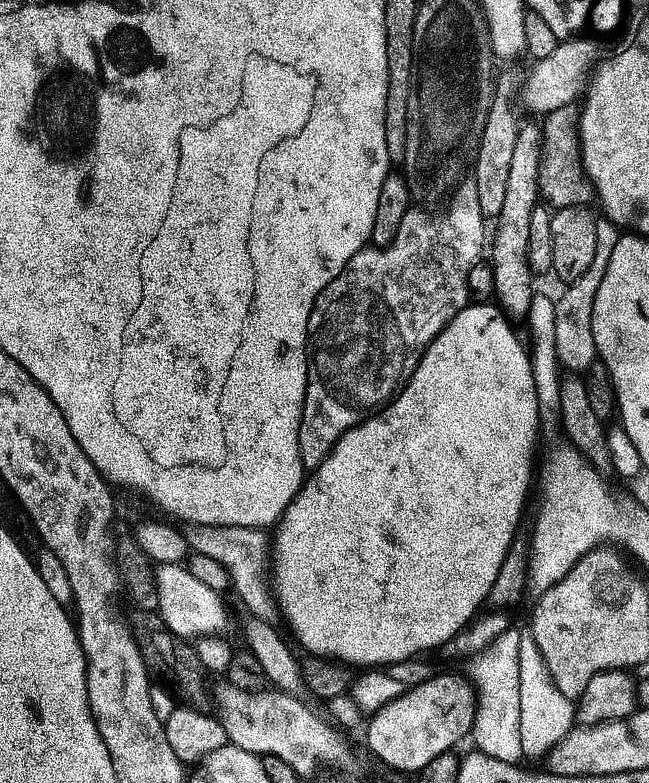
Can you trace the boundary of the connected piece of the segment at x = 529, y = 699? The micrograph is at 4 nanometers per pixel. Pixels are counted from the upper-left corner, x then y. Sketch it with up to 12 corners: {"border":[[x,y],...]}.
{"border":[[520,642],[522,748],[547,757],[575,727],[537,642]]}

